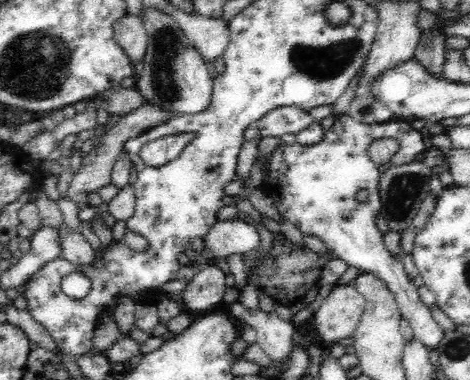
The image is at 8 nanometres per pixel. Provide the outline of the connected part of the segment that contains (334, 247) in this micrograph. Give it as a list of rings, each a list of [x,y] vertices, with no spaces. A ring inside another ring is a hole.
[[[340,115],[336,117],[329,129],[324,130],[323,138],[314,145],[300,145],[297,141],[294,144],[280,143],[267,161],[269,168],[261,189],[268,197],[272,198],[283,219],[288,219],[303,235],[320,238],[335,258],[346,261],[350,267],[356,267],[361,272],[374,273],[383,279],[398,302],[401,317],[409,321],[413,329],[413,337],[421,341],[429,351],[432,351],[440,345],[445,332],[432,318],[430,306],[422,303],[416,285],[412,284],[406,270],[404,270],[404,262],[400,257],[392,256],[384,246],[383,234],[376,224],[376,216],[380,214],[382,207],[378,185],[380,185],[380,175],[383,168],[377,166],[370,159],[367,151],[372,141],[382,138],[396,139],[400,144],[400,149],[396,151],[391,162],[393,165],[412,163],[416,157],[423,155],[429,145],[425,131],[412,128],[410,120],[392,119],[384,123],[366,124],[356,121],[350,115]],[[360,190],[368,192],[368,199],[364,203],[360,203],[355,196]]]

